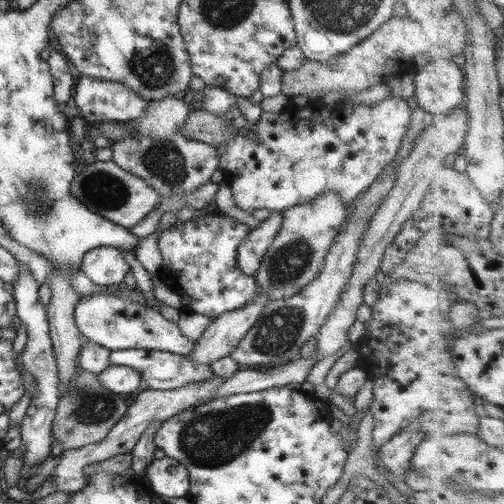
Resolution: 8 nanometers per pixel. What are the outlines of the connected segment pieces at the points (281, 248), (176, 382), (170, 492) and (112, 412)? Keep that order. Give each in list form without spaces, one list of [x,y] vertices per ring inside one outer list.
[[[325,193],[307,204],[299,204],[282,212],[282,221],[265,249],[257,270],[252,274],[257,290],[270,300],[297,294],[319,272],[324,254],[333,242],[347,208],[335,193]]]
[[[133,348],[129,350],[112,350],[110,351],[109,360],[113,365],[131,367],[136,370],[143,384],[148,386],[149,389],[155,390],[175,390],[192,382],[207,380],[213,375],[209,365],[193,364],[186,356],[159,350],[137,350]]]
[[[169,457],[153,459],[144,470],[152,492],[169,498],[181,498],[188,494],[188,472],[176,460]]]
[[[77,358],[74,362],[74,371],[72,381],[59,395],[52,422],[52,438],[63,451],[75,450],[103,439],[128,407],[123,396],[107,390],[96,375],[80,367]]]

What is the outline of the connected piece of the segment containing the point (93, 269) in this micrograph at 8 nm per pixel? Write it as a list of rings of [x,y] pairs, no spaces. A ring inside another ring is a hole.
[[[100,246],[83,254],[80,269],[93,284],[107,287],[120,284],[129,266],[123,259],[120,249]]]

